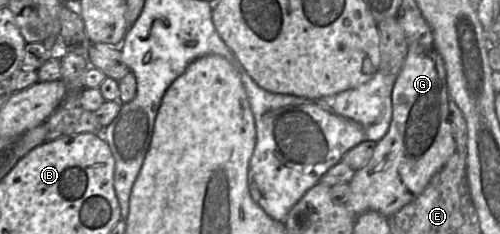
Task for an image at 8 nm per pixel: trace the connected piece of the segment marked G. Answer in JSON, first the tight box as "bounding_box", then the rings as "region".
{"bounding_box":[345,43,457,218],"region":[[[409,43],[402,69],[396,76],[392,89],[392,119],[387,133],[376,143],[370,161],[356,171],[349,182],[350,195],[345,205],[356,218],[366,211],[377,211],[389,218],[423,192],[432,177],[442,169],[456,152],[457,144],[449,112],[444,61],[438,51]]]}

